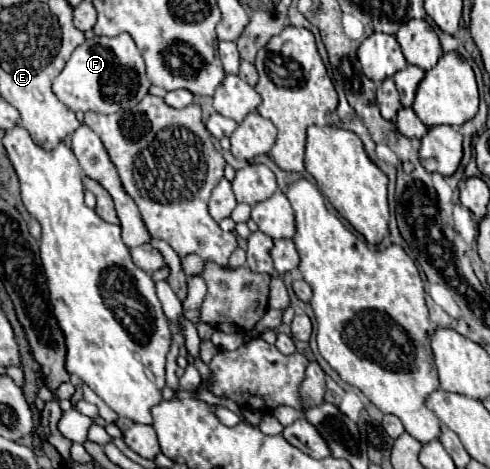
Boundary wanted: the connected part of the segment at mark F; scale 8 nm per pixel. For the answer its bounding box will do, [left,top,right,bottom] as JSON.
[52,33,152,113]

